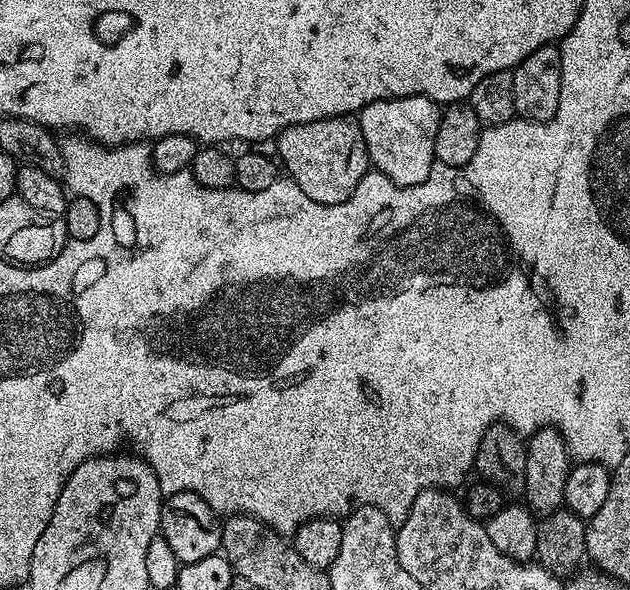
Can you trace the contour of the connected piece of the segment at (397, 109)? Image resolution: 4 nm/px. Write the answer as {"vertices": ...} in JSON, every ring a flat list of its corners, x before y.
{"vertices":[[387,97,364,106,356,120,362,134,370,164,394,185,419,185,430,178,434,160,436,127,442,118,439,102,431,97]]}

